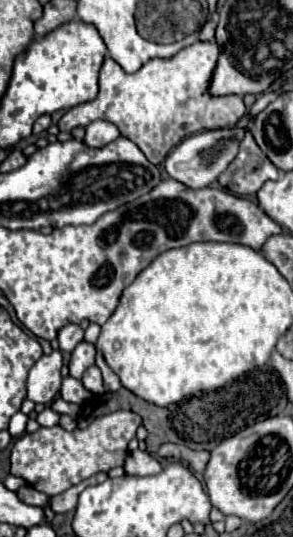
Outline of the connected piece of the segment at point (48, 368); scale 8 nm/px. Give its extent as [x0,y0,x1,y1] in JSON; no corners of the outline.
[27,351,61,405]

